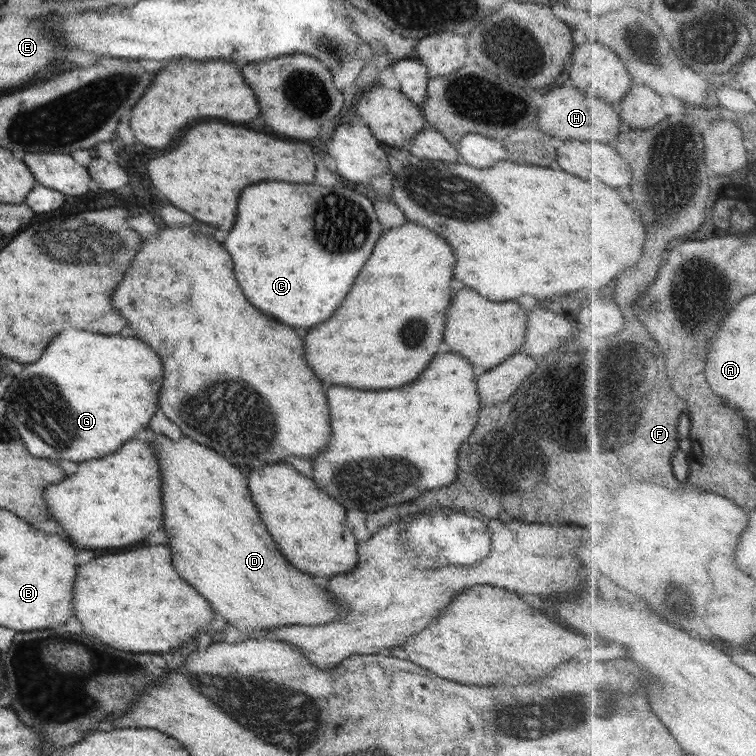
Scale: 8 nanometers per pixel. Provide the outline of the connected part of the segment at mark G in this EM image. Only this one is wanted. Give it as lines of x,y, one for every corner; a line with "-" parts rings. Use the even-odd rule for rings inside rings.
68,328
48,344
38,362
28,364
26,370
22,370
22,374
18,376
18,380
14,378
10,382
2,400
12,412
7,414
7,417
14,423
16,432
20,434
24,446
32,456
48,460
64,458
72,462
84,462
114,454
124,442
136,436
136,430
148,426
148,420
158,408
160,380
162,362
148,344
136,338
90,334
84,330

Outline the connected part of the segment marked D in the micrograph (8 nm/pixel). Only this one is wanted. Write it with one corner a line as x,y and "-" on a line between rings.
158,436
150,442
150,446
162,472
164,530
170,536
167,544
172,552
172,564
178,574
208,601
222,627
237,628
250,638
260,638
265,630
276,627
320,625
346,615
344,606
326,598
326,592
316,586
308,574
290,566
280,554
260,520
259,510
248,490
246,476
236,466
232,466
224,456
216,454
208,446
188,440
186,436
182,436
180,442

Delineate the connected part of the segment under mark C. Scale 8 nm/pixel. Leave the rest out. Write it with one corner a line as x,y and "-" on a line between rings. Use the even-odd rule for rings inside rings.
262,182
242,190
236,224
224,240
224,246
234,260
234,274
244,296
260,312
286,326
312,328
328,320
342,304
380,236
382,226
376,220
372,202
350,188

